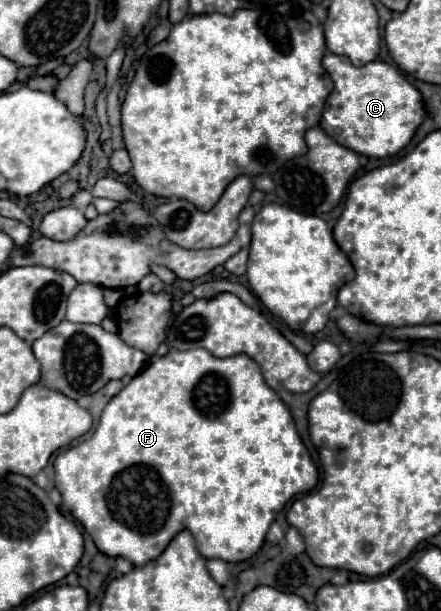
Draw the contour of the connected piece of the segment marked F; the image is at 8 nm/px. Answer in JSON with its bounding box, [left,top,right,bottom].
[54,348,318,566]

